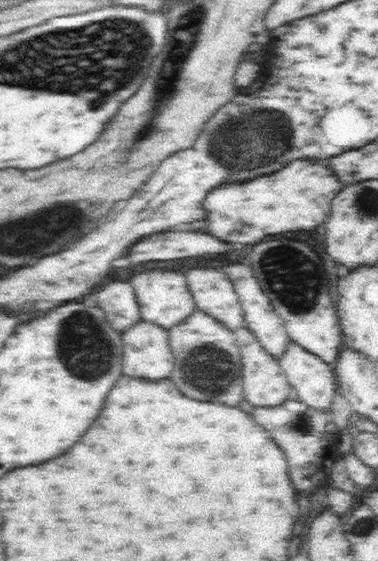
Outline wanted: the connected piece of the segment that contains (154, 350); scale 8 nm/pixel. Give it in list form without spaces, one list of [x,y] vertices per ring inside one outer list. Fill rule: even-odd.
[[[142,320],[129,327],[122,335],[122,362],[121,373],[131,380],[145,380],[151,383],[169,379],[173,369],[175,369],[175,360],[170,350],[168,342],[168,332],[156,325],[143,323]]]

